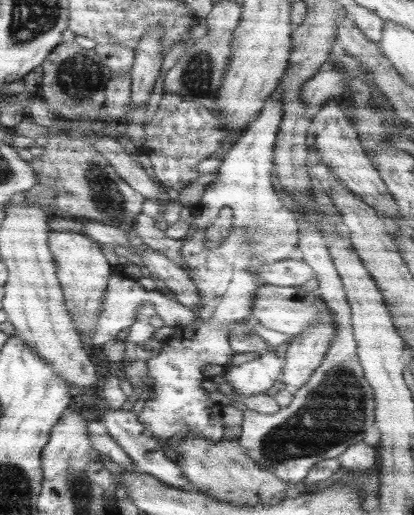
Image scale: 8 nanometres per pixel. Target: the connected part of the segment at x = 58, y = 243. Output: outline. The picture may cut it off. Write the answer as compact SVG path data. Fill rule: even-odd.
M52 230L49 232L48 245L57 267L57 278L63 291L66 309L70 312L80 337L89 336L97 324L113 269L100 251L99 243L81 232Z

